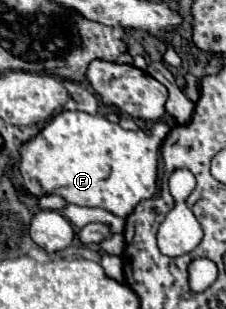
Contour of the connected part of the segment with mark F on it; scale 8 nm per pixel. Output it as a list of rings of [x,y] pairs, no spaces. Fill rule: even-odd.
[[[62,111],[32,141],[20,149],[20,171],[30,195],[60,195],[68,203],[82,207],[100,207],[116,217],[126,219],[140,201],[154,197],[158,179],[158,155],[170,127],[158,121],[150,129],[126,131],[118,123],[110,123],[104,115],[88,115],[82,111]]]

